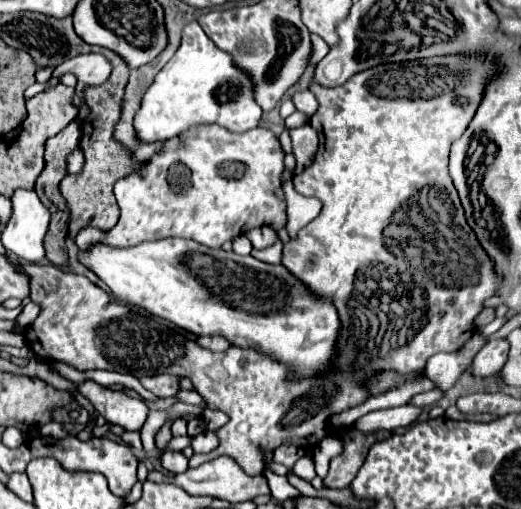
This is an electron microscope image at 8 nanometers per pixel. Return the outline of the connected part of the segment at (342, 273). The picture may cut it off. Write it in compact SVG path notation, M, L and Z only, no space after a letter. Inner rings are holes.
M445 55L445 57L431 57L431 59L419 59L419 61L407 61L407 63L391 63L391 65L377 65L373 69L367 69L367 71L361 71L359 75L353 75L343 87L333 87L333 89L327 89L327 87L315 87L311 85L311 91L317 95L319 99L319 111L311 117L311 125L321 133L321 145L319 145L319 151L313 159L313 163L299 175L293 177L293 187L299 195L305 195L305 197L317 197L323 201L323 209L319 213L317 219L313 219L309 225L305 225L299 233L297 233L297 239L289 239L285 245L283 245L283 257L281 257L281 265L287 267L287 271L291 271L299 281L303 281L303 285L313 293L317 295L319 299L325 299L329 301L337 313L339 313L339 321L341 321L341 329L339 329L339 337L337 337L337 345L335 345L335 357L331 359L329 367L325 373L321 375L315 375L315 377L307 377L307 379L291 379L289 377L289 367L283 367L283 363L275 361L273 357L265 355L265 353L259 353L255 349L241 349L237 345L231 345L229 349L225 349L223 353L215 353L211 349L205 349L197 343L197 335L193 333L187 333L183 329L179 329L177 325L169 323L169 321L163 321L161 317L153 317L153 315L147 315L143 313L143 309L139 307L133 307L133 305L119 305L119 303L109 303L109 297L103 289L99 289L97 285L93 285L87 277L83 275L75 275L75 273L69 273L69 271L63 271L55 265L47 265L47 267L41 267L41 265L35 265L35 263L23 263L21 265L21 273L29 277L29 285L31 285L31 293L29 293L29 299L33 303L39 303L41 307L41 313L39 317L25 329L25 343L31 347L31 351L43 359L43 361L61 361L61 363L67 363L79 371L89 371L89 369L107 369L107 371L117 371L117 373L129 373L129 375L135 375L135 377L143 377L143 375L157 375L157 373L175 373L175 375L185 375L187 379L193 381L197 393L201 393L207 401L207 405L211 409L221 409L225 411L231 421L221 427L217 433L221 445L219 449L207 453L207 455L193 455L189 459L189 467L199 467L211 459L217 459L221 455L227 455L231 457L247 475L259 475L263 473L263 451L265 449L277 449L279 445L305 445L307 447L317 447L321 439L325 437L333 437L335 435L335 429L331 427L331 417L341 413L341 411L347 411L351 407L357 407L361 405L369 395L369 391L363 387L363 383L371 377L371 375L377 375L381 371L395 371L399 375L409 375L409 373L415 373L415 371L423 371L425 369L425 363L431 355L435 353L441 353L441 351L459 351L469 339L471 335L475 333L475 327L473 327L473 319L479 315L479 311L483 309L483 301L487 297L491 297L497 287L501 285L501 279L499 275L495 275L493 271L493 265L491 265L491 259L485 255L485 251L479 247L479 241L475 239L475 233L467 227L467 221L465 221L465 213L463 213L463 207L461 207L461 201L457 197L457 189L451 181L451 175L449 175L449 149L451 149L451 143L457 141L463 131L467 129L467 125L471 123L479 103L483 101L483 91L487 87L487 83L501 71L501 65L493 59L493 57L479 57L479 55ZM429 189L429 207L417 207L419 201L423 201L423 191Z

